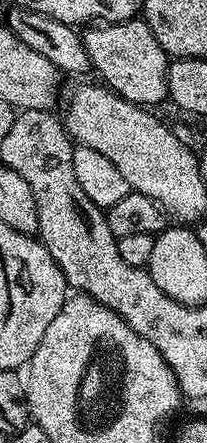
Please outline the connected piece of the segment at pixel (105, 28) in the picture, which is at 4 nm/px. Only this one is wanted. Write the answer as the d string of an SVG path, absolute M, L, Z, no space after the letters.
M131 19L113 23L94 23L82 33L84 51L88 51L91 70L99 73L101 84L128 99L133 105L155 107L167 100L168 71L171 58L156 43L156 35L147 27L145 20Z

